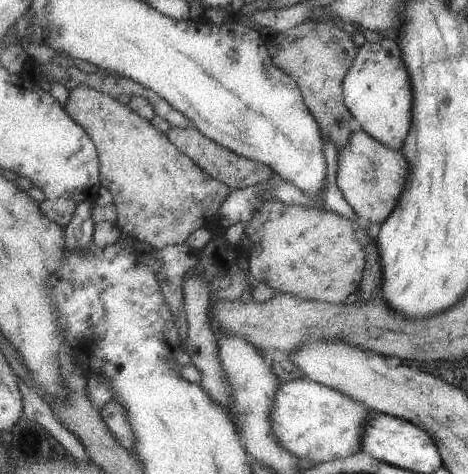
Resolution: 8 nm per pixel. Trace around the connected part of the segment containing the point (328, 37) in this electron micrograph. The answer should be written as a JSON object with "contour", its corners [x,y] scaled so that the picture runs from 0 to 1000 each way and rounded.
{"contour":[[[660,40],[613,65],[603,65],[594,80],[577,89],[577,110],[594,143],[603,143],[639,177],[675,253],[682,255],[692,293],[709,295],[722,316],[731,316],[756,274],[763,272],[759,251],[735,219],[731,173],[752,135],[767,116],[767,101],[756,97],[754,72],[739,68],[731,55],[701,42],[684,46]]]}

